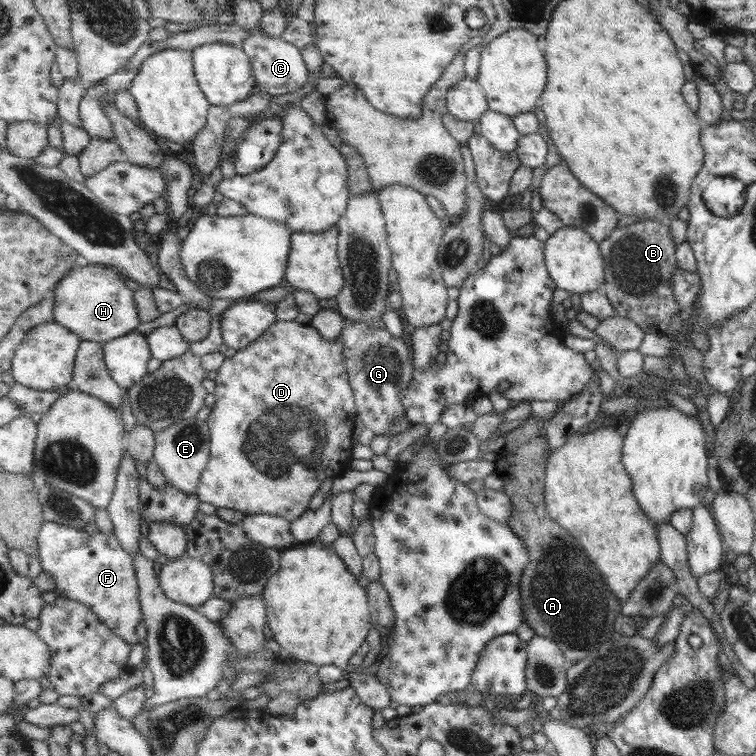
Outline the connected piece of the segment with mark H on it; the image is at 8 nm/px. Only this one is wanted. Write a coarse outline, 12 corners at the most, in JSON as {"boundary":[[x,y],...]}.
{"boundary":[[83,263],[55,292],[55,320],[105,345],[143,323],[135,291]]}

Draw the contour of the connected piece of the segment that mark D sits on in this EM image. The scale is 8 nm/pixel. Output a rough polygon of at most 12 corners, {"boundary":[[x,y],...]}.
{"boundary":[[278,321],[218,371],[202,502],[298,520],[352,469],[344,340]]}

